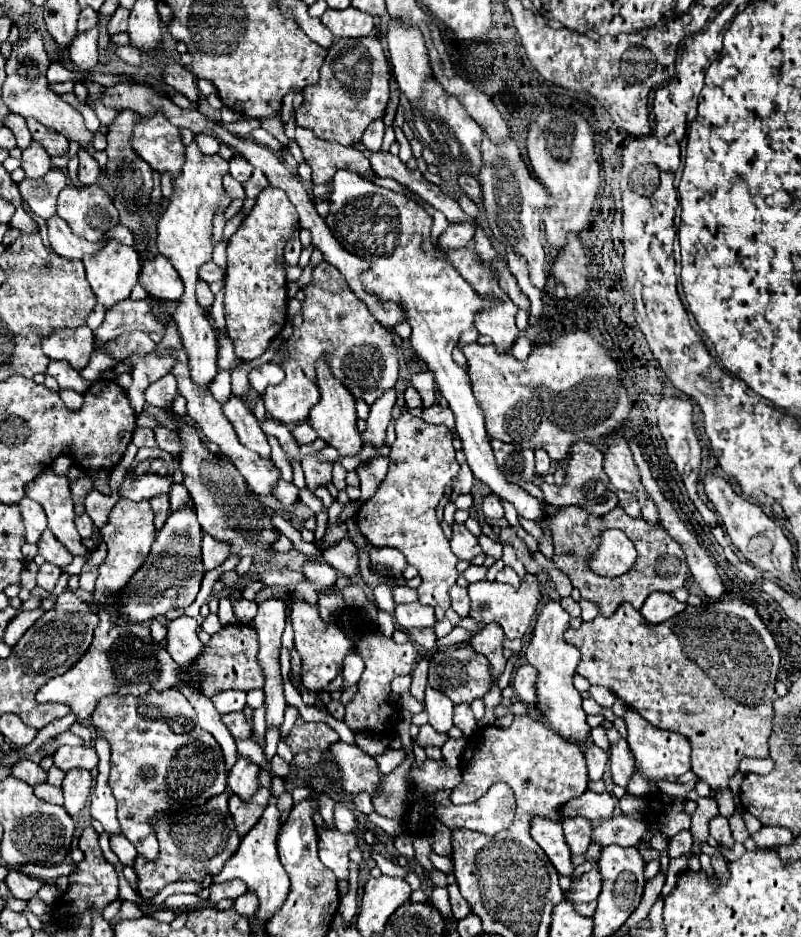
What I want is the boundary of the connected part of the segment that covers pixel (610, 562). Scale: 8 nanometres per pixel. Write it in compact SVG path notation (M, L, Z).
M620 529L602 531L598 539L596 551L588 557L588 567L604 577L618 577L630 571L636 561L634 543Z

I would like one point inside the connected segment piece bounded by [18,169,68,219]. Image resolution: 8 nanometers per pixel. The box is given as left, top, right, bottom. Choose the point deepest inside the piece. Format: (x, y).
(40, 194)

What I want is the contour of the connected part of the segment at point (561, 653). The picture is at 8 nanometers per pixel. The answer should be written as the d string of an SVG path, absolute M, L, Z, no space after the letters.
M550 601L542 607L536 627L534 627L534 637L530 645L526 647L526 661L536 667L538 679L536 679L536 707L540 709L542 717L546 719L546 725L556 731L562 739L570 743L584 745L590 737L590 725L586 721L586 713L582 709L582 695L574 687L574 675L576 667L580 663L580 651L564 641L564 631L568 629L570 615L562 609L558 601Z

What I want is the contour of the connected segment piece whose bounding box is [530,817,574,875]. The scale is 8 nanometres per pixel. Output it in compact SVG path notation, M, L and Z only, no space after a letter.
M532 817L530 819L530 835L534 841L546 851L552 865L558 869L560 875L572 875L574 867L570 861L570 849L562 837L562 825L558 821L546 817Z

